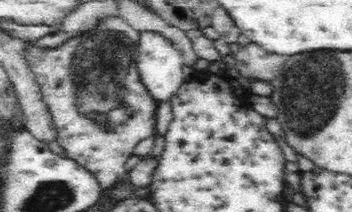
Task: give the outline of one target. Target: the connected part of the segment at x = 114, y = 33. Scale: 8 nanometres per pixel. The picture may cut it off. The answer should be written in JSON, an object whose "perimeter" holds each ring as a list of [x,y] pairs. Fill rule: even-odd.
{"perimeter":[[[108,16],[99,20],[92,31],[68,39],[59,47],[48,49],[48,52],[25,43],[29,68],[39,85],[46,110],[53,120],[55,140],[66,150],[68,158],[94,175],[102,194],[108,193],[126,176],[124,163],[132,156],[134,147],[139,141],[157,134],[157,103],[143,87],[135,66],[141,32],[130,27],[120,16]]]}

